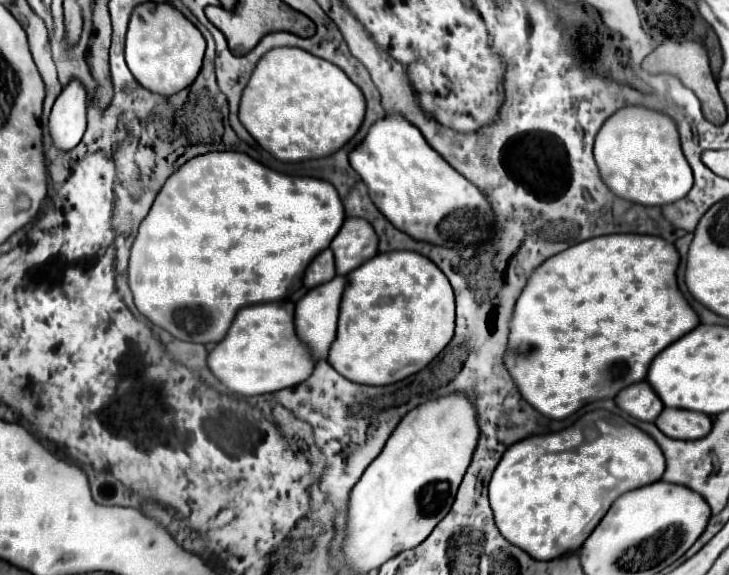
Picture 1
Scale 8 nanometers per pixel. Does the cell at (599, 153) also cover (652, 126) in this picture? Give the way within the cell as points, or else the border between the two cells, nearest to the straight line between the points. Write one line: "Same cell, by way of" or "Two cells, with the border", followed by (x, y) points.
Same cell, by way of (627, 126)

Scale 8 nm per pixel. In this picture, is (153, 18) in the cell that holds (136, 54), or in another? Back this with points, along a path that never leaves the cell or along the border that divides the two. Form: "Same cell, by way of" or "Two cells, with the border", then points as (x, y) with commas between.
Same cell, by way of (149, 37)

